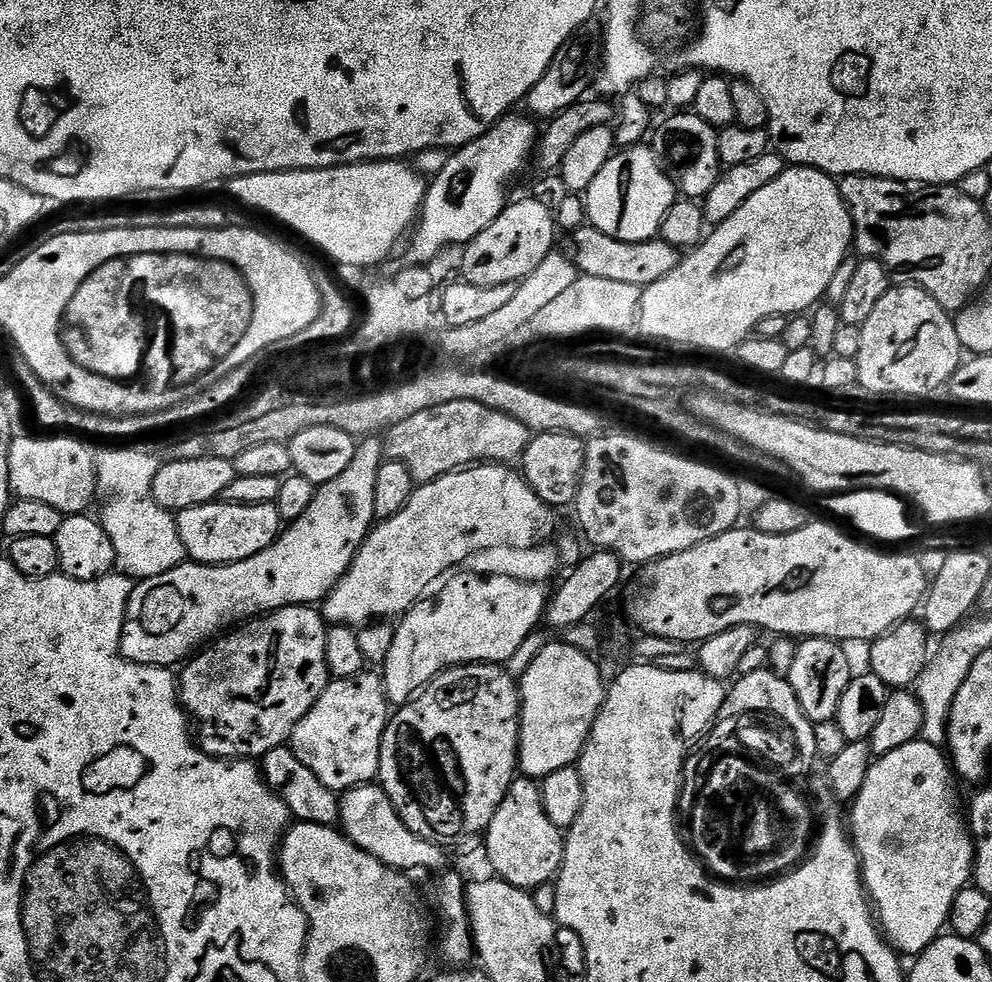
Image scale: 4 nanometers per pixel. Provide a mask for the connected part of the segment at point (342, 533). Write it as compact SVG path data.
M376 434L361 439L356 446L354 462L350 462L338 478L319 485L306 514L287 525L266 550L233 564L185 562L165 572L143 577L135 585L122 621L120 653L135 664L153 664L159 668L180 666L225 630L235 629L279 608L289 608L295 604L316 606L327 600L340 579L350 570L358 550L364 545L364 539L374 527L374 486L378 482L378 470L384 463L386 453L383 439Z

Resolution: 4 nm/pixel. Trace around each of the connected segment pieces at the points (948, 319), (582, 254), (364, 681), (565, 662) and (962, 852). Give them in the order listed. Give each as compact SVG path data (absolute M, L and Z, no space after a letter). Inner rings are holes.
M904 282L901 288L896 288L896 286L889 287L888 292L882 298L882 302L878 302L878 306L874 306L870 318L866 318L866 322L860 325L859 330L862 334L862 343L855 358L856 365L858 366L858 384L859 387L864 387L866 391L877 392L880 396L924 396L927 392L934 391L935 388L943 389L962 363L962 357L960 357L962 355L962 349L955 319L953 319L950 313L925 288L917 288L911 282Z
M585 226L571 233L571 255L576 261L577 269L590 278L606 278L610 282L626 282L630 286L638 286L642 290L649 284L658 282L670 274L682 259L681 249L670 246L659 238L642 242L622 242L618 238L610 238L602 234L602 230Z
M365 670L354 678L332 680L314 706L294 726L290 747L302 766L314 770L318 780L337 794L371 784L380 774L380 747L390 719L384 681Z
M549 642L540 651L538 658L526 670L526 674L519 677L520 690L520 762L519 771L527 779L537 782L544 777L554 774L554 770L573 767L579 761L584 747L588 745L590 730L602 710L606 679L600 673L589 653L578 650L574 646L563 642Z
M921 738L879 757L870 766L866 782L862 782L862 790L851 805L850 839L860 856L864 891L875 909L874 915L885 940L905 957L919 956L940 939L948 928L948 915L954 906L954 898L958 898L963 888L969 887L974 876L976 845L965 809L964 812L960 809L955 783L949 757L937 745Z

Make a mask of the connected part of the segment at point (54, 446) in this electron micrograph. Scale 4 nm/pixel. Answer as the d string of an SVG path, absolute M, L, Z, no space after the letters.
M48 434L44 436L13 435L10 446L10 486L12 494L18 500L46 502L46 506L54 506L54 510L63 512L65 516L78 516L89 511L92 499L97 499L96 456L83 439L72 434Z

